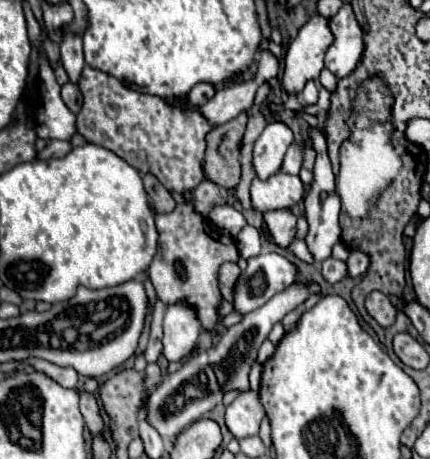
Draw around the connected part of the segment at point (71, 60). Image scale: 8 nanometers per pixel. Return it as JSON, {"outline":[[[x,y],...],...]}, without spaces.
{"outline":[[[65,33],[59,47],[61,47],[61,63],[63,63],[63,67],[65,67],[67,75],[69,75],[69,81],[77,85],[77,79],[81,79],[81,71],[85,67],[81,37]]]}

